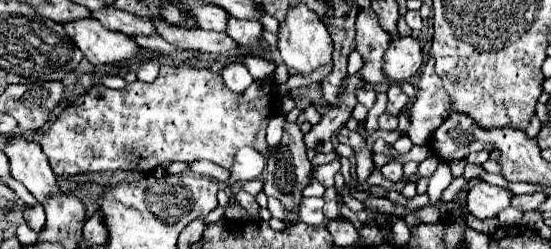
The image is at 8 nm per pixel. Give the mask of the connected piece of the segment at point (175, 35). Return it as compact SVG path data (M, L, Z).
M154 19L154 25L160 33L162 39L174 43L174 45L184 45L184 49L194 49L194 51L206 51L206 53L230 53L236 51L240 45L228 37L226 33L216 33L216 31L188 31L188 29L176 29L176 25L164 25L160 19Z

